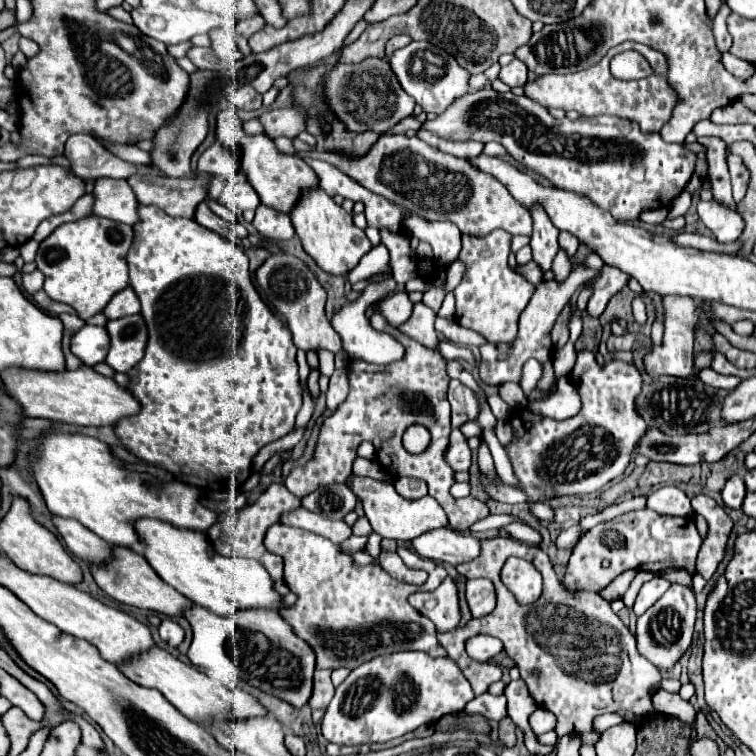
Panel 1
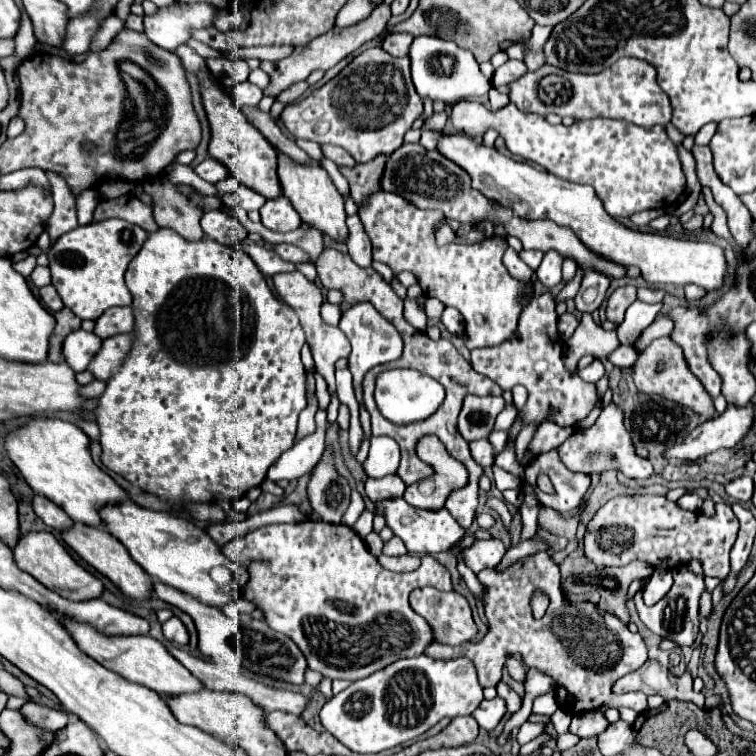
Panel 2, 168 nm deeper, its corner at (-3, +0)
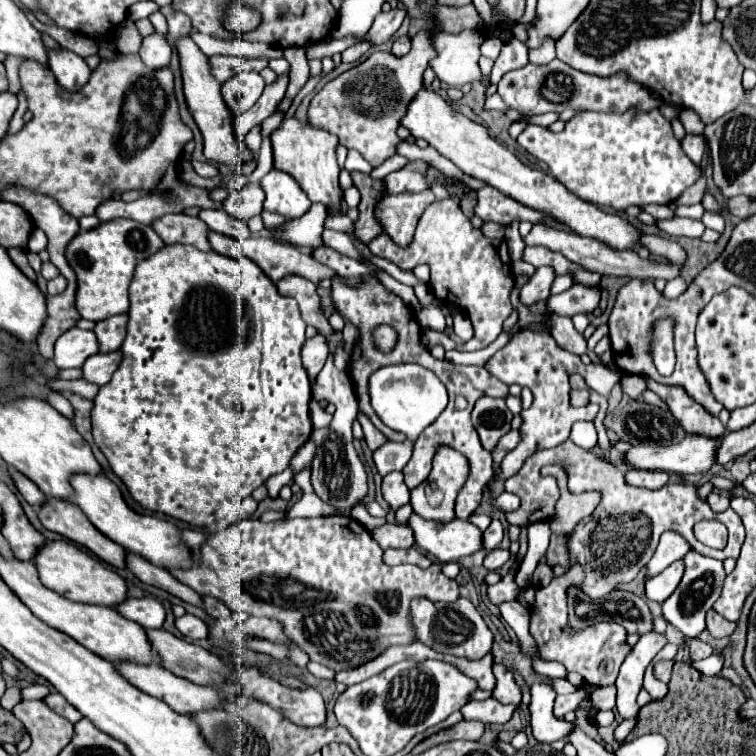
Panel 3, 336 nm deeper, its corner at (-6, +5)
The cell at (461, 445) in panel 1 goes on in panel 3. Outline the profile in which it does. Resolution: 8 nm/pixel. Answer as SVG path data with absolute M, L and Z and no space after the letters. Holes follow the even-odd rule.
M512 430L512 432L508 432L506 436L502 436L502 438L500 438L500 444L496 446L496 452L492 452L494 464L500 466L500 462L504 460L504 456L506 456L510 450L514 450L518 444L520 444L520 432L518 432L518 430Z

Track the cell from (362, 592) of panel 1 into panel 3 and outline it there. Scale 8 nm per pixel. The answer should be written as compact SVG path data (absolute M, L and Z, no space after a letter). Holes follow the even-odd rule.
M350 516L294 518L270 524L260 520L240 520L228 530L212 534L200 548L192 550L192 558L190 568L170 570L178 582L190 586L200 596L218 598L232 612L280 620L284 628L288 628L288 636L300 644L310 660L320 662L334 672L356 668L376 658L392 644L414 642L408 622L412 598L428 598L432 602L454 602L460 598L456 580L444 576L440 562L434 562L426 570L414 564L386 566L382 562L382 548L370 532Z

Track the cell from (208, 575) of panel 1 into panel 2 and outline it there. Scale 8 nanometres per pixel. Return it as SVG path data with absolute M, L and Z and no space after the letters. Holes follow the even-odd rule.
M131 501L103 507L101 517L107 531L127 547L131 557L151 577L173 589L189 593L205 605L225 607L235 597L239 597L249 583L249 571L229 561L205 529L193 525L183 517L165 511L151 511Z

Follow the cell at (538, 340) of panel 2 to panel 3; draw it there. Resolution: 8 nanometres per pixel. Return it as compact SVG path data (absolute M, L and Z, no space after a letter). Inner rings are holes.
M516 332L514 338L484 364L484 368L508 386L518 384L518 386L530 388L530 392L534 396L532 406L528 410L522 410L524 424L522 424L520 432L524 432L524 440L520 442L520 448L514 448L504 458L500 474L496 474L492 480L508 480L510 476L518 474L518 470L524 466L528 456L532 456L538 450L554 448L554 446L562 444L564 440L568 440L574 422L578 422L578 420L594 422L594 418L598 414L598 404L588 404L584 408L574 408L570 404L568 378L572 374L582 374L586 384L592 390L600 392L602 396L608 396L612 386L616 382L620 382L620 374L614 372L610 366L604 366L598 362L586 366L580 360L580 356L576 356L568 350L562 350L550 334L548 336L536 336L536 332Z

